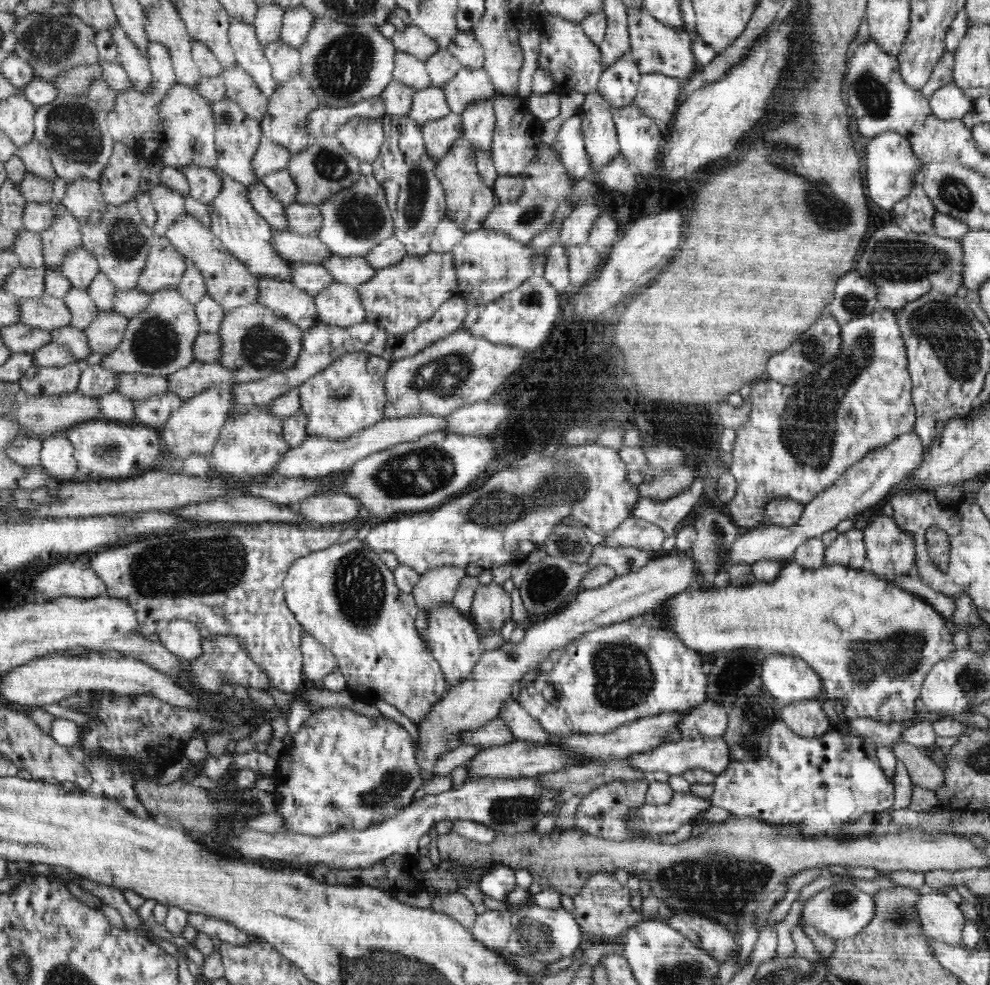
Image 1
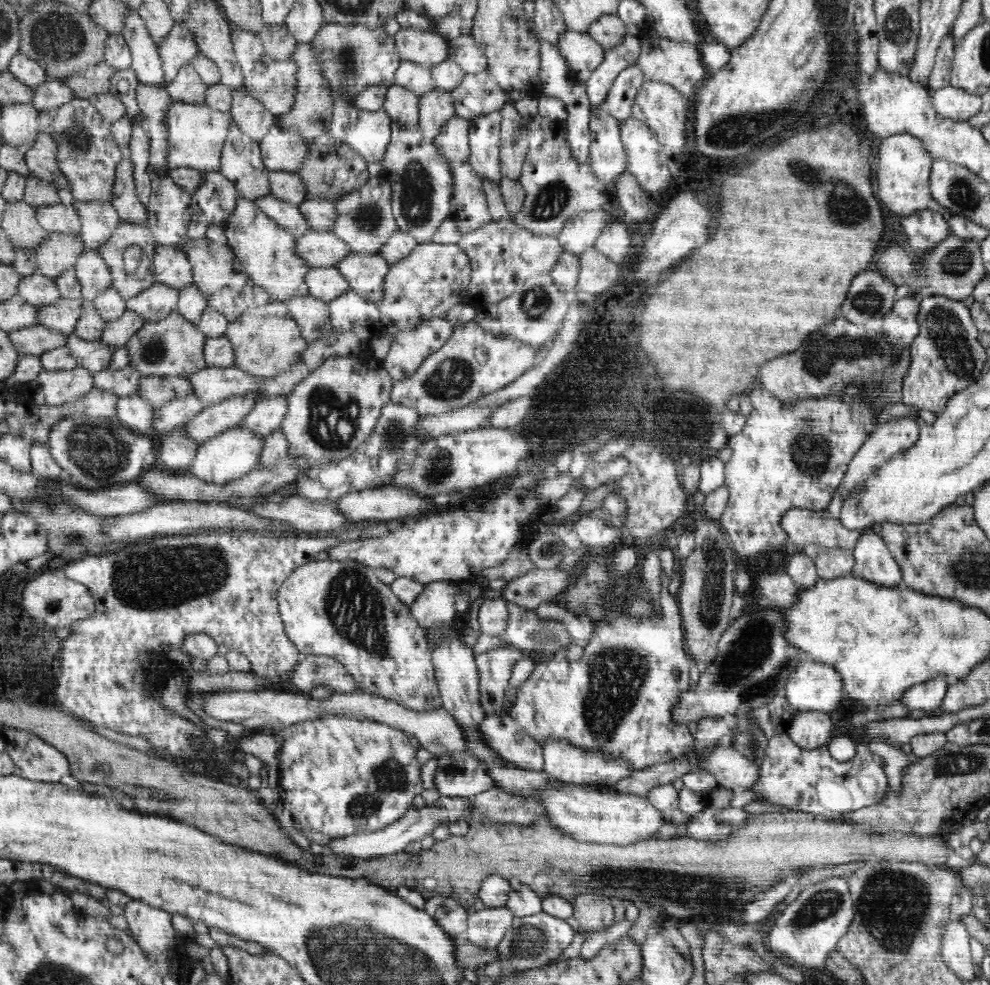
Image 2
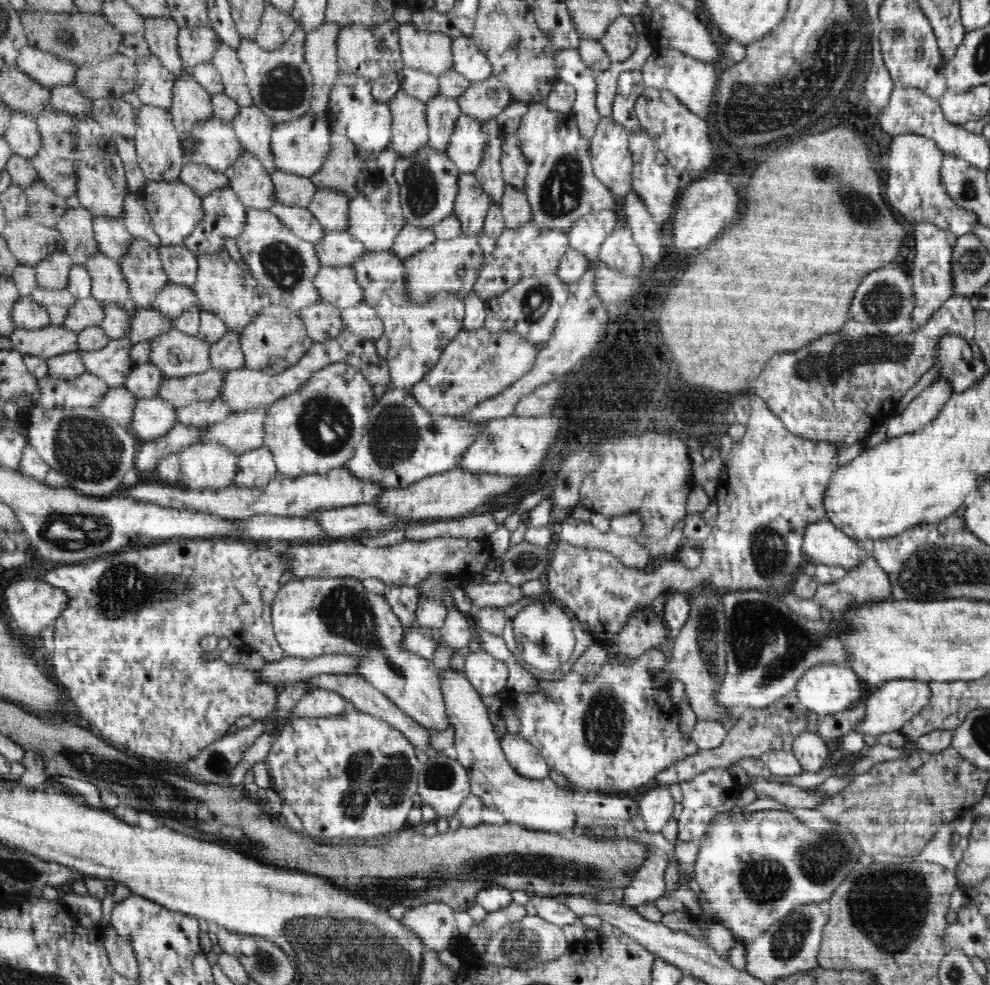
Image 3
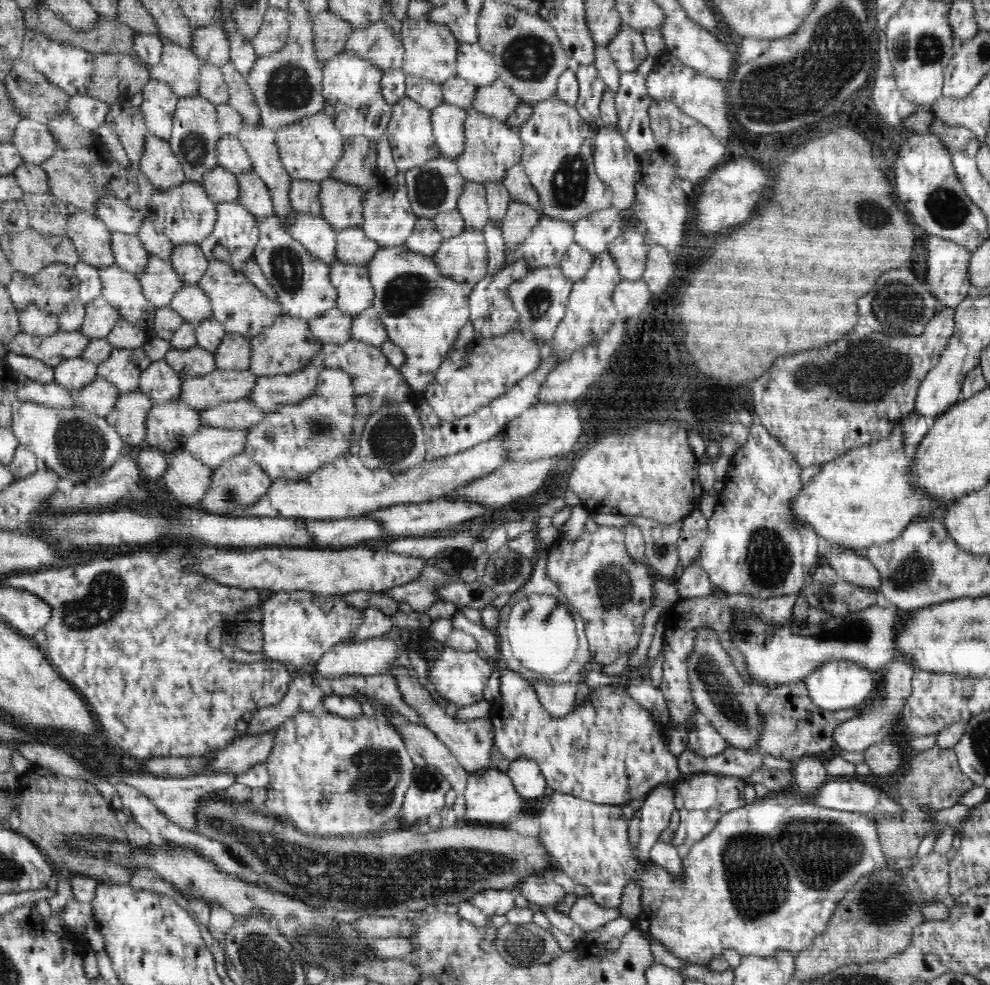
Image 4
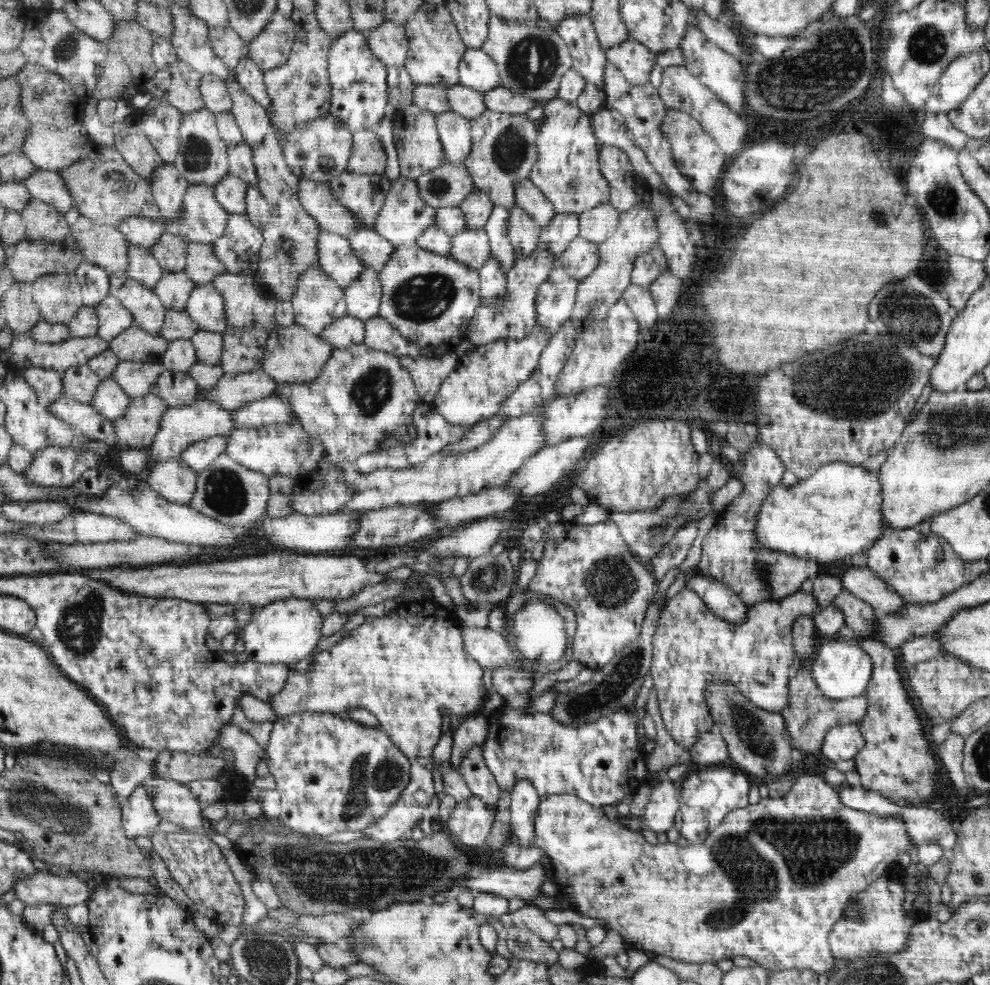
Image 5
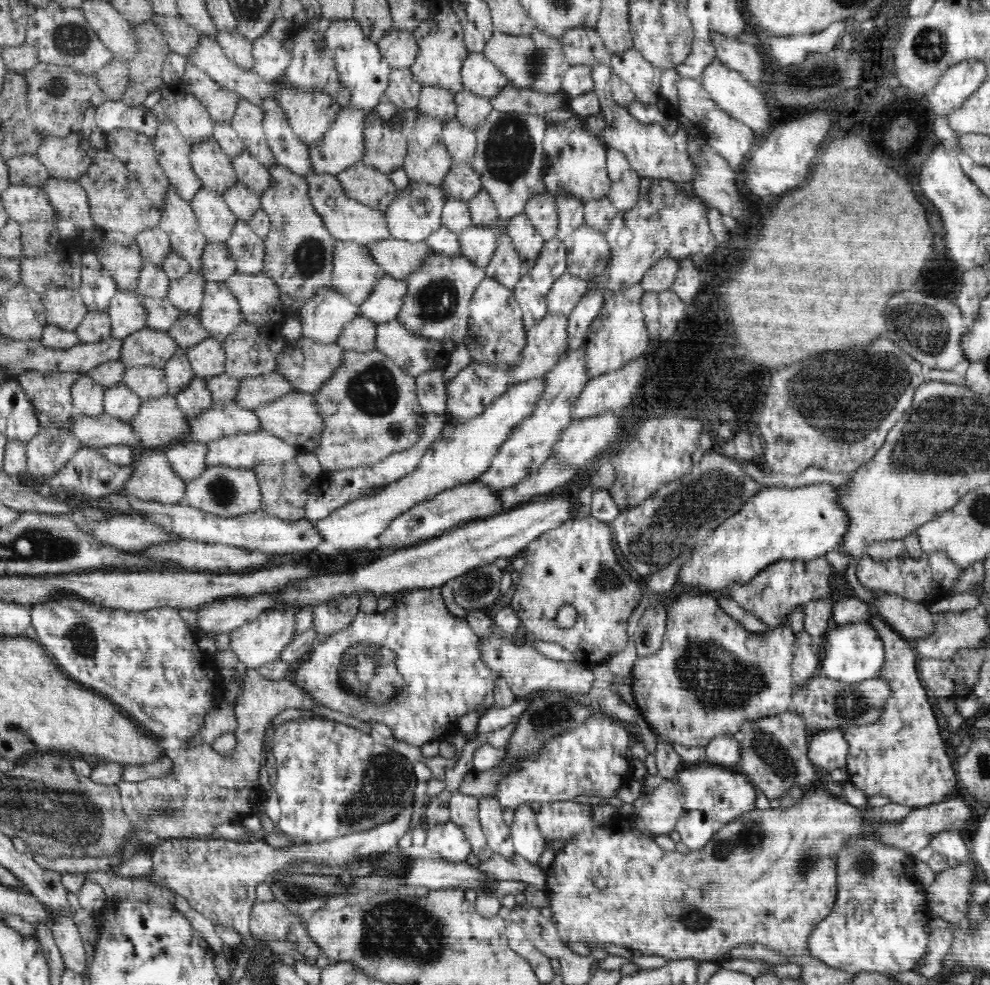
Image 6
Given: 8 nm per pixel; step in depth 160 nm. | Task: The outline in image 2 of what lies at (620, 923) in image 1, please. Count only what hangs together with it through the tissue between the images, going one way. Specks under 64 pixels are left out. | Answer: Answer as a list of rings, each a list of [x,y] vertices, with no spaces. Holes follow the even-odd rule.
[[[597,890],[578,894],[573,904],[573,916],[578,920],[581,932],[598,931],[614,924],[614,905]]]

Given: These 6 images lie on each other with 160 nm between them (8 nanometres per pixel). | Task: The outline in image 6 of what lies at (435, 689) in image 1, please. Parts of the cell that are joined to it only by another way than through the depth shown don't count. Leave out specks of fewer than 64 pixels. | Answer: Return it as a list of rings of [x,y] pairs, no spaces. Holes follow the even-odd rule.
[[[268,610],[268,613],[258,616],[244,626],[230,631],[230,650],[238,656],[238,660],[247,668],[258,669],[266,662],[279,660],[278,655],[285,649],[287,644],[295,639],[294,632],[295,613],[293,611]],[[496,796],[480,798],[479,821],[488,846],[496,853],[510,860],[514,856],[515,848],[512,842],[511,830],[502,819],[503,808]]]

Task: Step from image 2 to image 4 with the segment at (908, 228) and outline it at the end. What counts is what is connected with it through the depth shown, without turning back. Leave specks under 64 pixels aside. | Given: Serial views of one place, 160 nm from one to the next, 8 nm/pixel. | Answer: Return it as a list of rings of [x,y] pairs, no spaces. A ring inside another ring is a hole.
[[[927,234],[927,275],[925,282],[930,291],[944,307],[957,307],[964,299],[968,299],[970,288],[970,275],[968,275],[968,262],[971,253],[954,241]]]

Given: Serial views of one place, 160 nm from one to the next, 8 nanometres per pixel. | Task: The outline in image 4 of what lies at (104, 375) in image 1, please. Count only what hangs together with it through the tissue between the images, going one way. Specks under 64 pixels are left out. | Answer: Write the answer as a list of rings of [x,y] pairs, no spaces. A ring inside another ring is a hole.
[[[164,359],[151,361],[150,366],[140,374],[139,390],[153,402],[179,400],[182,380]]]

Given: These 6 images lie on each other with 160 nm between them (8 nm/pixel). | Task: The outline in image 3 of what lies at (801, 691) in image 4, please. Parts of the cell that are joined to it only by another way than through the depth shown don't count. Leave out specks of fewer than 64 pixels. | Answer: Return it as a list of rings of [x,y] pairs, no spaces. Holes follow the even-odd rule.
[[[789,691],[786,696],[776,699],[772,704],[764,708],[748,708],[740,715],[737,715],[732,722],[732,728],[727,732],[724,743],[712,750],[697,750],[696,753],[686,756],[684,760],[668,766],[662,770],[656,780],[660,785],[668,786],[687,781],[702,771],[722,767],[727,769],[729,765],[738,762],[746,757],[760,758],[761,754],[770,750],[792,751],[792,742],[803,731],[810,731],[820,735],[824,740],[844,737],[850,730],[853,730],[856,722],[860,722],[865,715],[865,709],[860,704],[855,708],[847,709],[833,715],[821,715],[806,708],[799,700],[796,691]]]

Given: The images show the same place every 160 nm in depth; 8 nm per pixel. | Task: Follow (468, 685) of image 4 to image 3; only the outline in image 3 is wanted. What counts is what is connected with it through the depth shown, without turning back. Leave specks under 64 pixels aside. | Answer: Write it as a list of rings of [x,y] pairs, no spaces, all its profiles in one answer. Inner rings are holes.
[[[481,649],[465,654],[462,672],[482,698],[495,698],[495,694],[507,686],[509,670],[505,662]]]

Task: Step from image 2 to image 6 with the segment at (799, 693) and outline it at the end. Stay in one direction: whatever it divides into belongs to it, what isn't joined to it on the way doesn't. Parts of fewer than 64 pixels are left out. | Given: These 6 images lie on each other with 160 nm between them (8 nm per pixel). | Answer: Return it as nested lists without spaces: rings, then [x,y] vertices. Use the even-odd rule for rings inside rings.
[[[868,621],[848,623],[836,626],[825,636],[818,675],[852,684],[878,676],[882,664],[884,647],[878,631]]]

